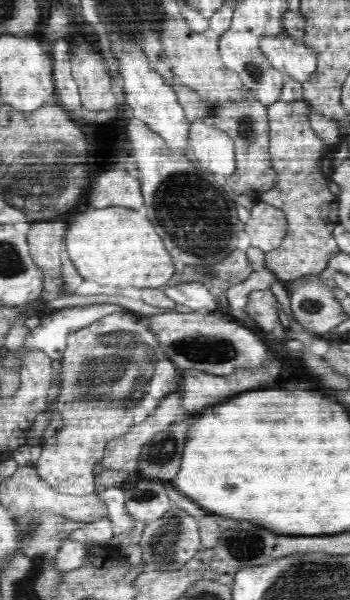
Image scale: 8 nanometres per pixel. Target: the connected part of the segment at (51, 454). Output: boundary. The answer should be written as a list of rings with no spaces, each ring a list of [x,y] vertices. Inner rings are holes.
[[[130,311],[107,314],[106,316],[95,320],[92,324],[89,324],[89,327],[87,327],[87,341],[83,341],[83,349],[81,349],[81,347],[79,347],[79,349],[69,349],[69,347],[66,347],[65,351],[62,352],[62,357],[59,361],[61,363],[59,373],[61,378],[61,393],[51,404],[49,404],[45,411],[48,415],[49,424],[44,430],[43,435],[40,437],[42,453],[33,466],[35,470],[37,470],[39,477],[49,482],[55,489],[63,491],[63,493],[82,496],[95,492],[96,483],[93,469],[95,469],[97,462],[101,463],[105,453],[105,446],[109,443],[109,440],[129,433],[134,425],[141,423],[157,409],[157,406],[166,395],[177,390],[180,385],[180,370],[170,358],[166,356],[166,353],[163,352],[162,346],[159,345],[157,334],[151,329],[150,325],[147,325],[145,317]]]

